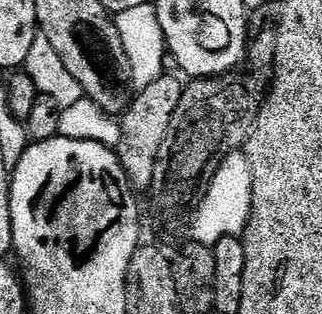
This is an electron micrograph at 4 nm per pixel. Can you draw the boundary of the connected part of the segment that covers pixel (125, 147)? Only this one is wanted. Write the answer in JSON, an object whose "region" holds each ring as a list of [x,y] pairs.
{"region":[[[163,74],[147,87],[138,90],[120,117],[122,133],[116,149],[118,161],[124,166],[124,174],[128,174],[130,185],[136,190],[148,190],[152,186],[152,174],[156,174],[156,158],[168,134],[172,114],[176,114],[176,106],[180,106],[183,87],[183,81]]]}

